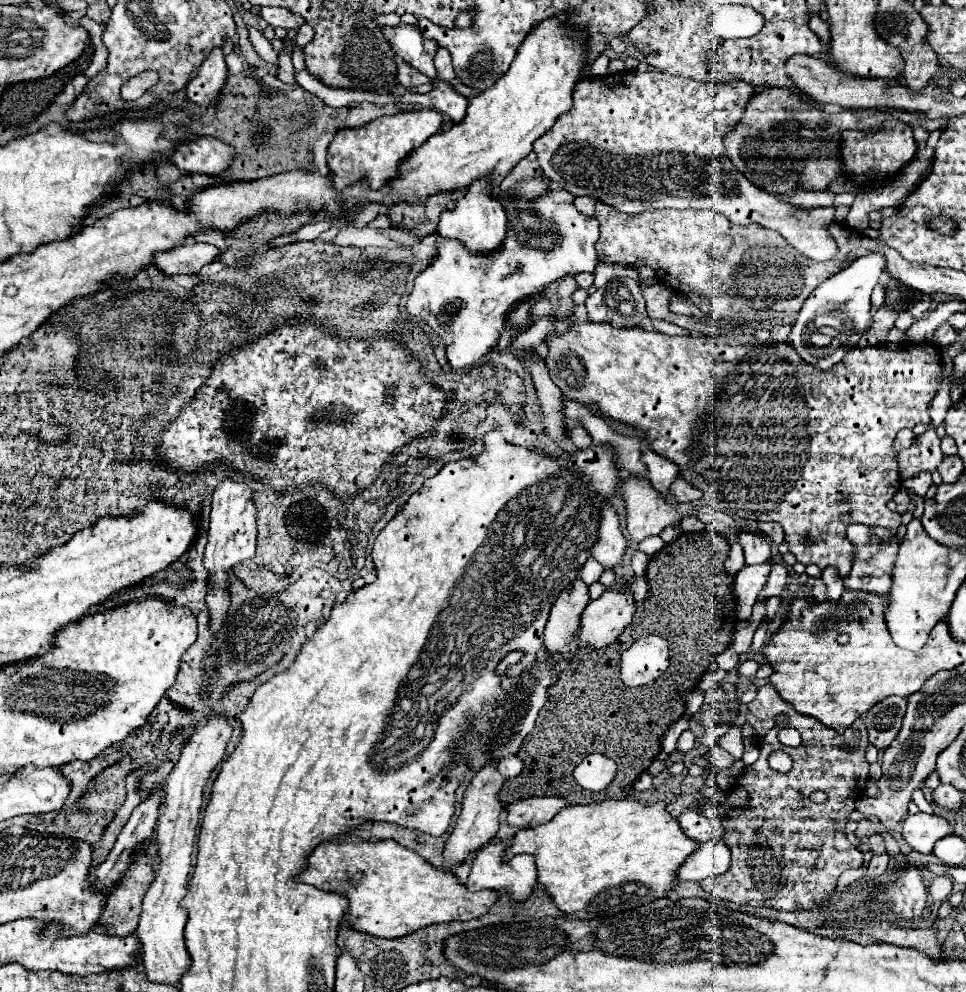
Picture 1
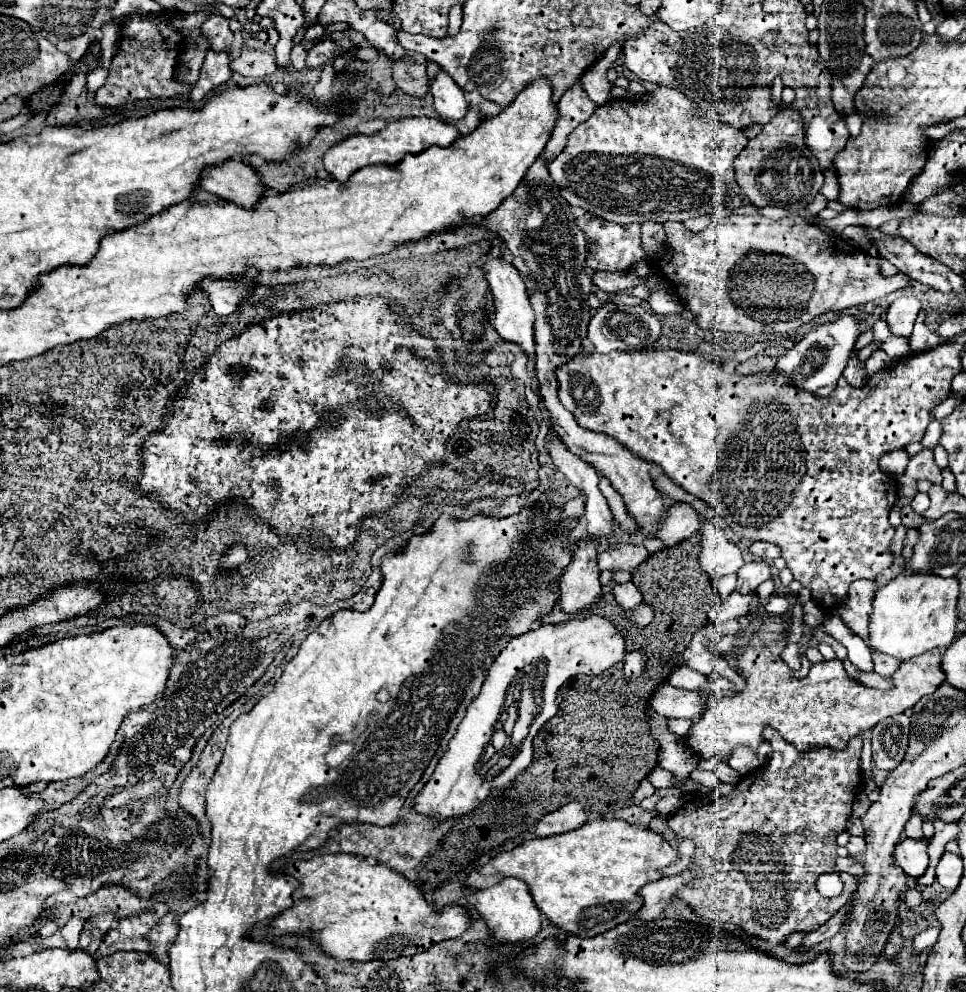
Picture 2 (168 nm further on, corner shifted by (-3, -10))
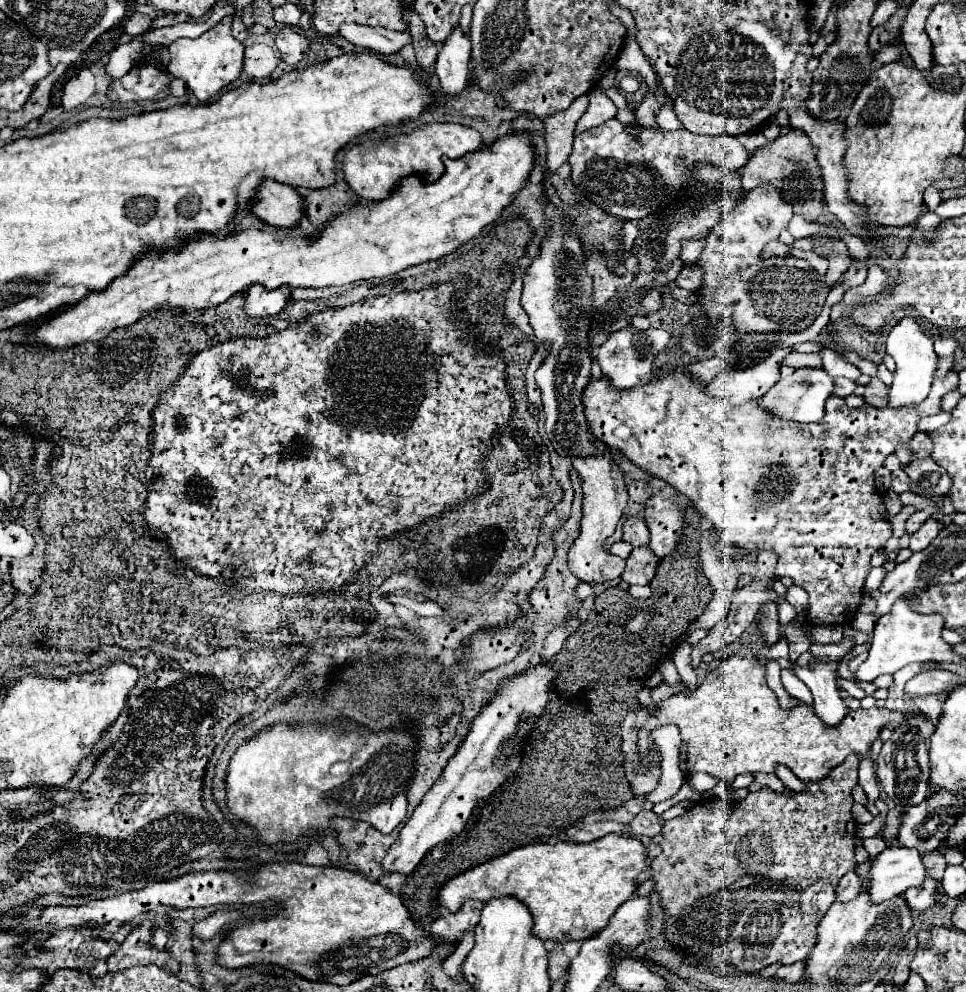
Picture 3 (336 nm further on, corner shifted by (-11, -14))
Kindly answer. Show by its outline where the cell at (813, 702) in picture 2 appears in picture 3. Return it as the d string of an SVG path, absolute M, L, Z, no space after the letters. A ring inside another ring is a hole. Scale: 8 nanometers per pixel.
M735 654L721 662L719 668L711 670L703 684L697 686L693 692L679 692L667 700L661 700L655 714L639 728L639 740L637 740L637 750L639 750L639 764L649 766L651 756L649 752L655 746L655 740L651 738L651 730L675 724L681 734L681 746L679 746L679 768L683 776L691 776L695 772L707 772L721 782L733 782L735 776L743 772L775 772L779 764L787 766L799 780L803 782L819 782L823 780L831 768L839 766L849 754L857 754L859 758L869 758L871 756L871 744L879 738L879 732L885 726L899 726L901 722L909 722L915 716L905 716L901 712L891 712L887 708L871 708L871 710L857 710L849 712L845 720L829 728L825 726L813 712L813 708L799 706L789 712L781 710L773 690L765 684L765 668L755 662L751 654Z

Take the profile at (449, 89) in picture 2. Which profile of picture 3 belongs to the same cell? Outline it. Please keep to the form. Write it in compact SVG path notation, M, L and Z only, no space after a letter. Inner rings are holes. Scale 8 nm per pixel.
M455 26L451 36L443 42L443 48L435 62L435 72L441 80L441 92L445 96L459 94L469 78L469 60L471 60L471 42L469 36Z

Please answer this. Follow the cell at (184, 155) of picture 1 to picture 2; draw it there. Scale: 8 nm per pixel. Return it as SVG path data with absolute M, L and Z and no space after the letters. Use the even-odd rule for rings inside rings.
M233 158L217 166L205 166L199 178L199 186L245 208L253 206L263 196L263 184L255 170Z

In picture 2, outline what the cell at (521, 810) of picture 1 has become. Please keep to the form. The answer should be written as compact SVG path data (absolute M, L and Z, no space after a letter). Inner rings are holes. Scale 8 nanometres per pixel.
M569 802L561 806L561 810L555 810L553 814L545 814L545 818L541 818L541 822L535 824L535 834L541 838L563 834L563 832L579 828L585 822L587 822L587 814L581 808L581 804Z

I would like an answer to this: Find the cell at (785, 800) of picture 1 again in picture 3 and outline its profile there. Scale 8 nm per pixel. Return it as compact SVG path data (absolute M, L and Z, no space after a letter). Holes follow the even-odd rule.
M851 754L845 758L841 766L835 766L829 776L821 782L809 782L809 792L795 794L795 796L783 796L773 792L771 788L763 786L757 792L749 792L743 800L731 800L725 802L723 798L713 800L699 800L693 808L689 808L683 816L677 816L673 820L663 822L663 840L661 840L661 854L651 862L651 880L655 882L655 892L659 894L659 904L663 908L665 916L665 940L671 942L671 946L679 952L683 952L691 962L697 966L707 966L709 970L725 972L725 968L735 968L743 974L757 974L765 970L771 964L795 964L799 960L805 960L807 954L815 946L815 930L829 906L835 902L835 886L843 874L857 868L855 862L855 824L851 820L851 790L857 786L857 768L859 768L859 756Z

